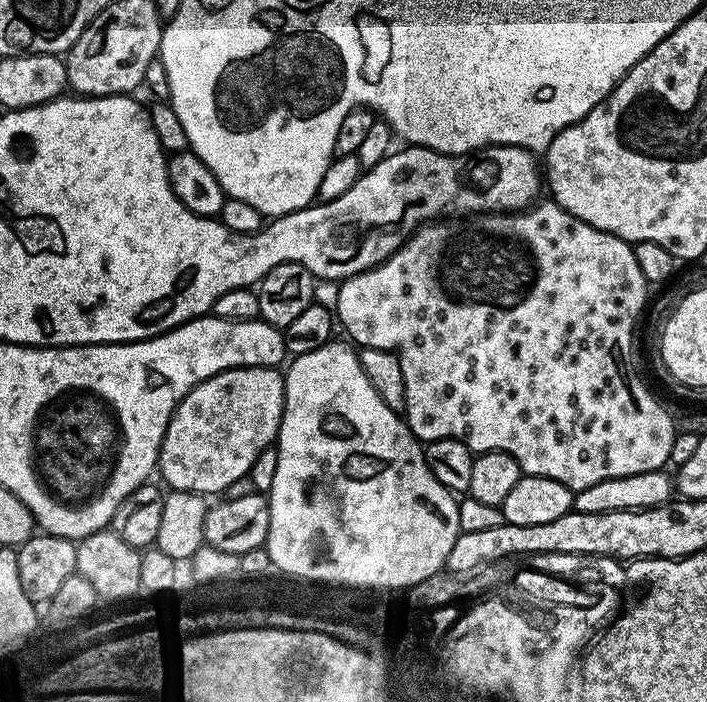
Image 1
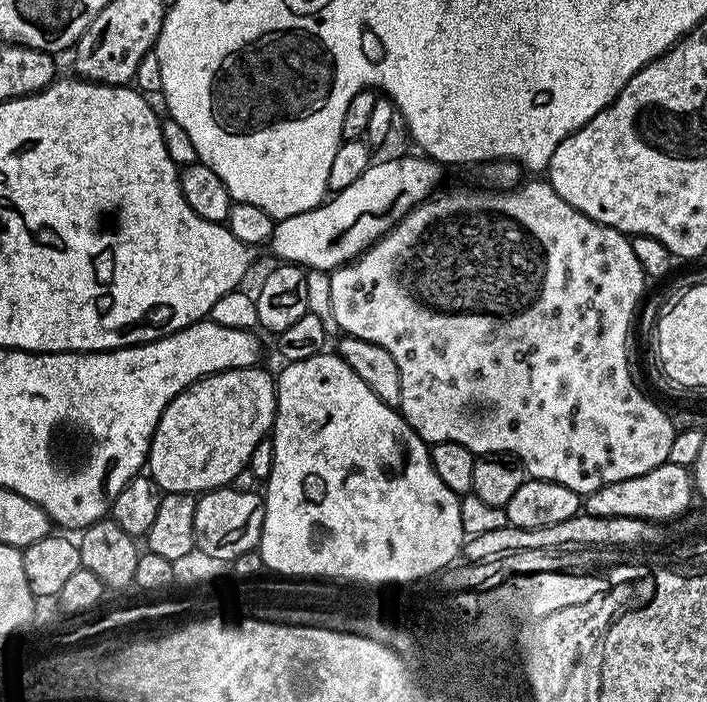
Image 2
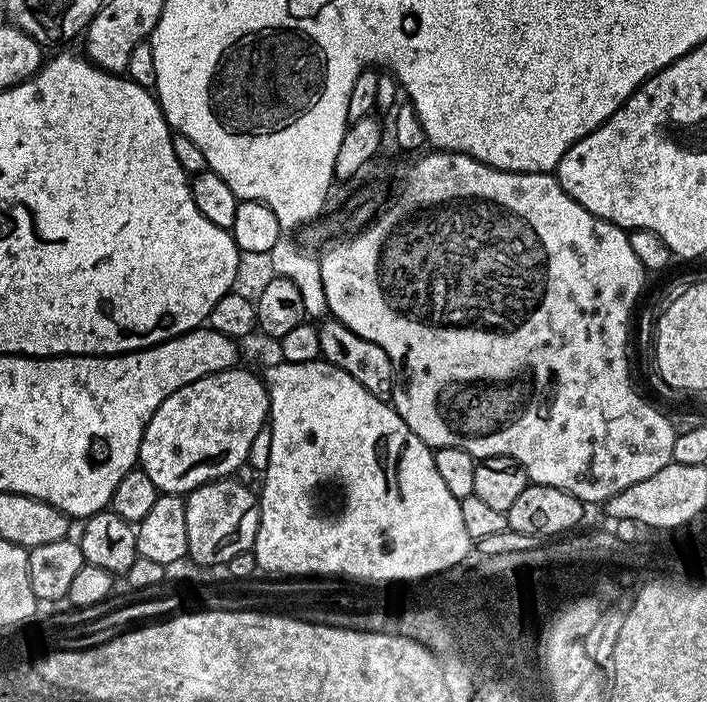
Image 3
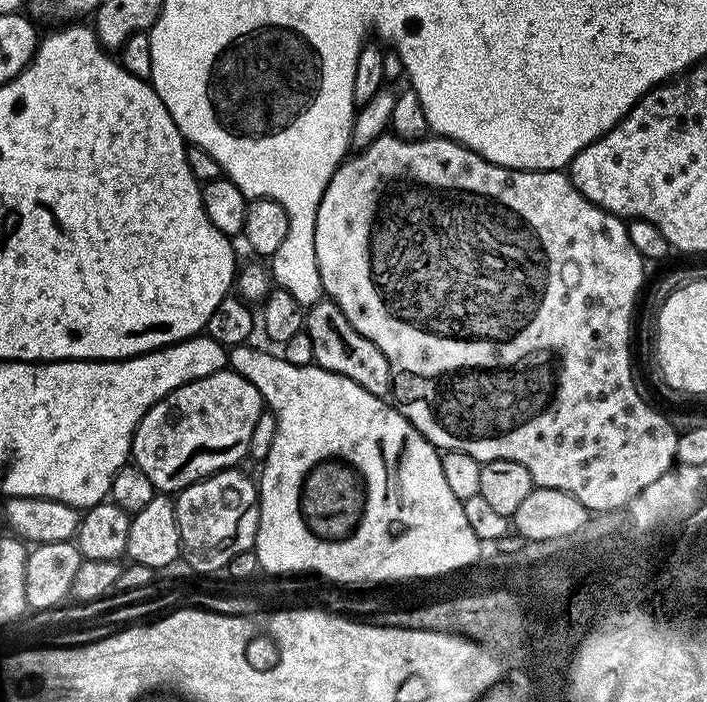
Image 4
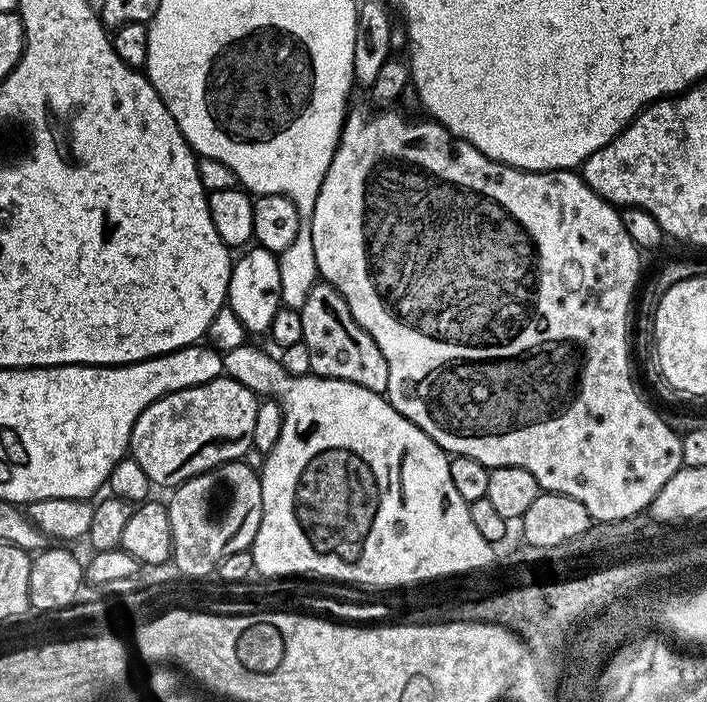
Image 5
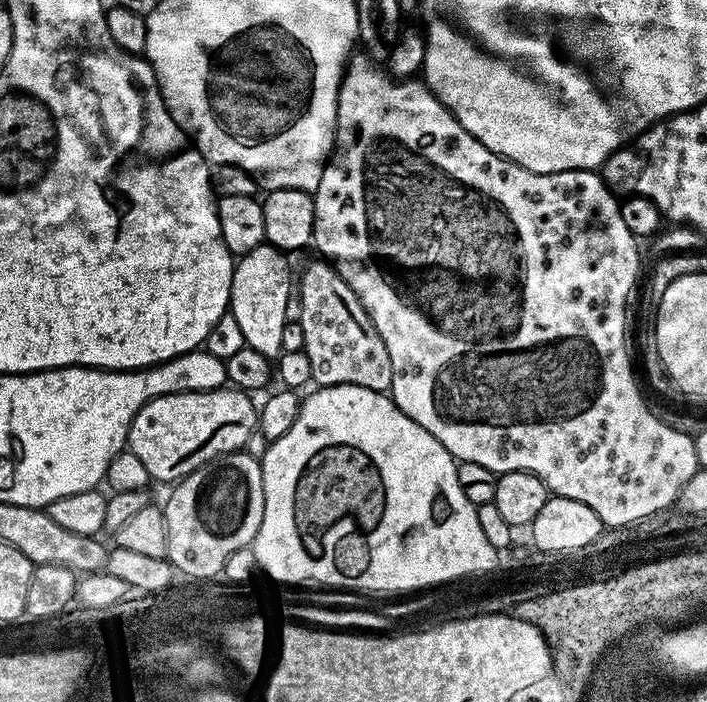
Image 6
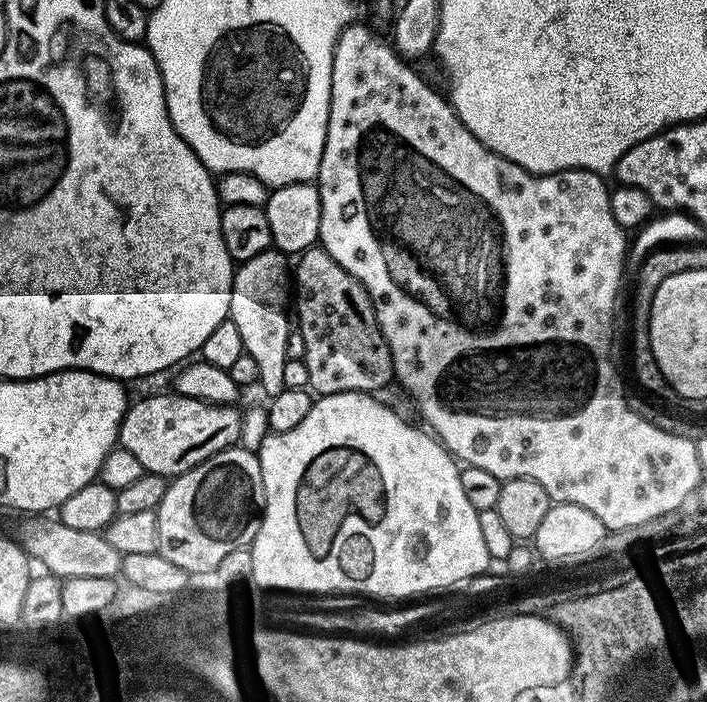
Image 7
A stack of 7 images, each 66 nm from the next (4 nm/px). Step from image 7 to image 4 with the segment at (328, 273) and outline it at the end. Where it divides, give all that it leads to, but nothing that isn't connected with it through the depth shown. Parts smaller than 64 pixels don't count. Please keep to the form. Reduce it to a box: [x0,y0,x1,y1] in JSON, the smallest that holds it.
[306,298,392,398]

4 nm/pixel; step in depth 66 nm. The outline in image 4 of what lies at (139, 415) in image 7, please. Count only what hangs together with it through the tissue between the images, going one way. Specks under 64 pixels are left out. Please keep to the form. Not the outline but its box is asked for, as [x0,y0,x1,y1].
[131,370,266,494]

